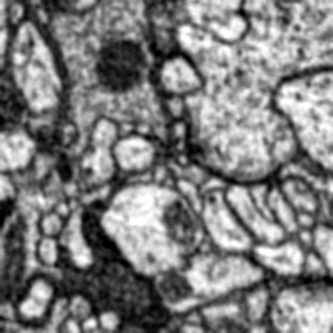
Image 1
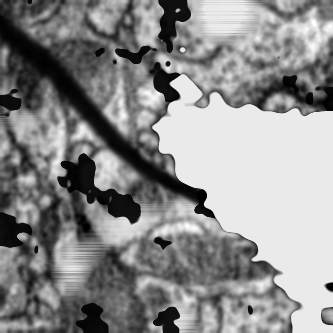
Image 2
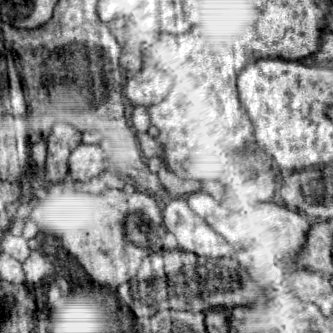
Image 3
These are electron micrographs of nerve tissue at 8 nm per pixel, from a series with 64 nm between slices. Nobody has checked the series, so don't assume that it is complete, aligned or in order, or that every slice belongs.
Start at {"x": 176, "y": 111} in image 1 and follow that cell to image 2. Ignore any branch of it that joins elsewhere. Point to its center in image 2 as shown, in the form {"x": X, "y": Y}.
{"x": 144, "y": 120}

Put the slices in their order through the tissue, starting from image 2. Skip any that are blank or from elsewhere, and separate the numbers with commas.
2, 3, 1

